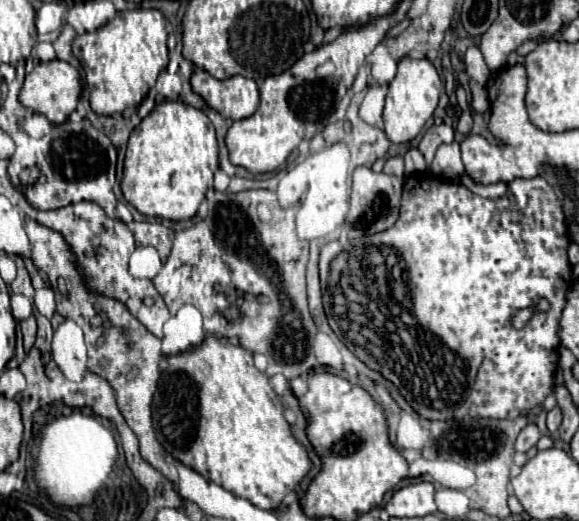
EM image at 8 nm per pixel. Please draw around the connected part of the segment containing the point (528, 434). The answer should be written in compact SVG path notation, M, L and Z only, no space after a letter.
M527 423L527 425L521 429L521 433L519 433L517 441L515 441L515 449L517 449L519 453L527 453L531 447L537 445L539 437L541 437L541 435L539 435L537 425L535 425L535 423Z

